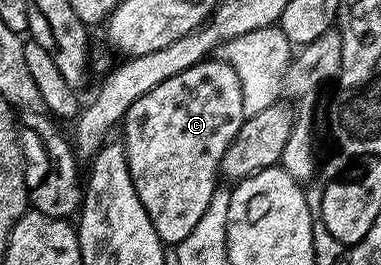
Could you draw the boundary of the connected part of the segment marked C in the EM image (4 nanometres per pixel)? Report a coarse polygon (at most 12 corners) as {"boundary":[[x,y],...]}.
{"boundary":[[208,58],[121,121],[137,198],[164,245],[197,226],[244,119]]}

